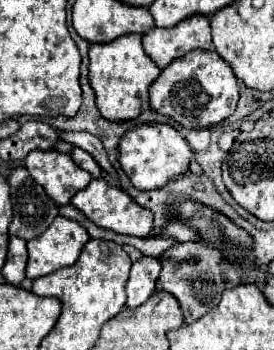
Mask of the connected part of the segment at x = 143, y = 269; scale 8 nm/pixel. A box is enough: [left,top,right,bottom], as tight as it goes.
[126,257,160,309]

